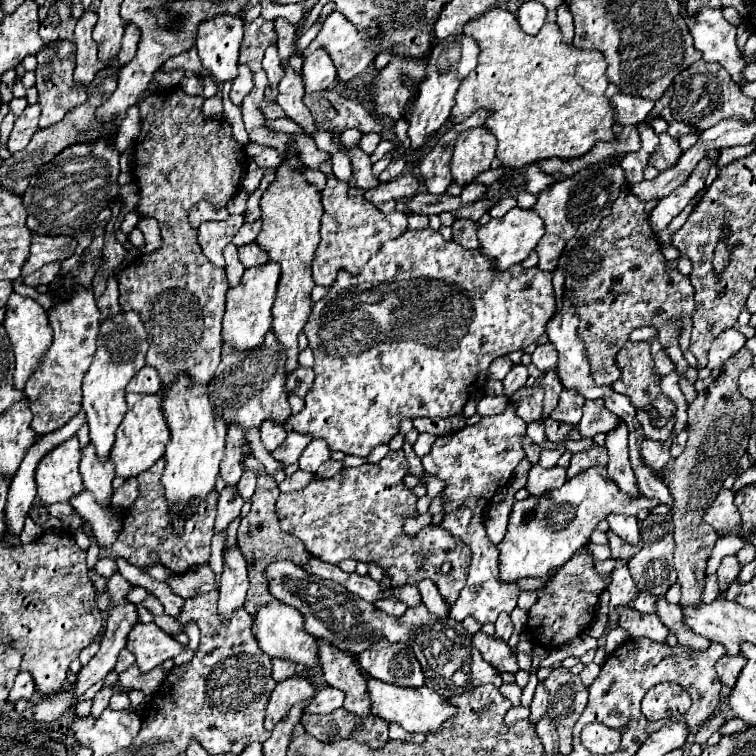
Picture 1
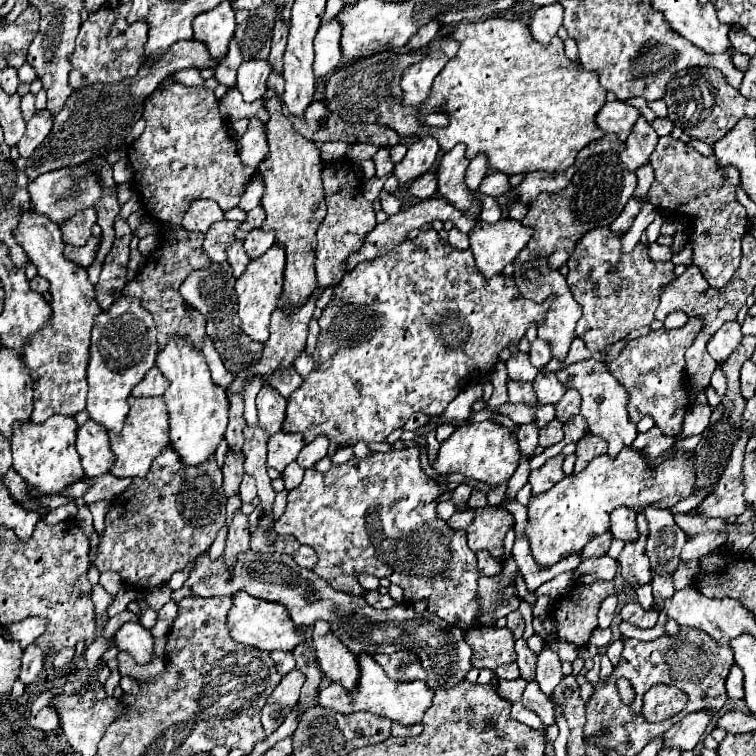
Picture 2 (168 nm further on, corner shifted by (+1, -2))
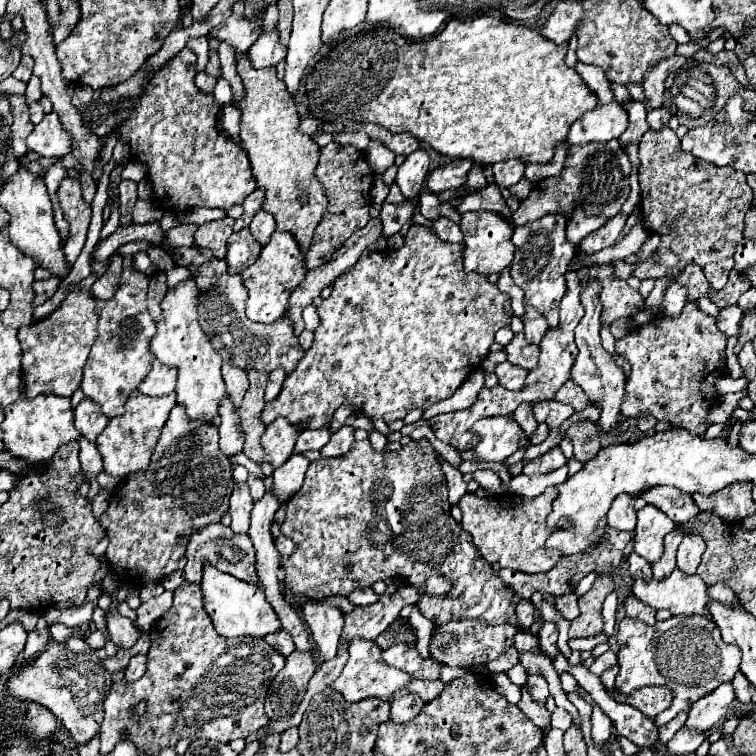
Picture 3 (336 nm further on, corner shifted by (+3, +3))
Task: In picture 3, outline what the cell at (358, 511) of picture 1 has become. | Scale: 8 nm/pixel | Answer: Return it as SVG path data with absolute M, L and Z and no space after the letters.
M369 439L355 441L345 457L321 457L313 461L307 469L303 487L287 501L281 533L297 543L297 551L285 563L285 585L289 585L293 593L309 593L313 599L327 595L347 597L355 589L371 587L371 583L389 577L401 577L413 587L423 587L429 573L439 571L451 581L451 589L441 597L421 593L417 601L419 611L437 627L453 619L485 619L489 625L517 625L515 605L511 605L511 597L515 595L513 589L493 573L487 561L483 561L469 541L469 533L459 529L459 523L451 517L449 509L451 503L447 499L445 475L441 473L435 449L429 441L409 441L401 451L375 451L369 445Z

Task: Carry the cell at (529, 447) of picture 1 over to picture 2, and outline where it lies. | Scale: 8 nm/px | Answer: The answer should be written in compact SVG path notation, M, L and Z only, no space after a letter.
M529 422L529 424L519 426L517 442L519 442L519 448L521 448L527 456L531 456L533 450L537 448L537 434L539 434L539 426L535 426L535 422Z

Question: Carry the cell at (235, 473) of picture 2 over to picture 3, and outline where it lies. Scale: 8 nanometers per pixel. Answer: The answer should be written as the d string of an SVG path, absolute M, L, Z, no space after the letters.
M225 399L225 405L221 405L221 425L219 425L219 447L227 459L235 457L237 453L243 453L243 433L241 433L241 423L239 415L229 405L229 399Z

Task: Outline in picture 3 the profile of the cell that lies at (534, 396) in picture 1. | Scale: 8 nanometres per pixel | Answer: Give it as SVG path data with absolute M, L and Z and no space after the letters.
M507 361L495 367L495 375L499 377L499 385L503 385L505 389L511 389L511 391L519 391L527 379L525 369L515 367L515 365L507 365Z

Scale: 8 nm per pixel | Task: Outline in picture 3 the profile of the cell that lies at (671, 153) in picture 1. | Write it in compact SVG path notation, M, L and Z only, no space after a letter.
M663 127L659 131L649 129L639 143L639 185L641 185L641 213L643 223L651 233L661 235L661 243L655 251L653 259L641 261L633 269L633 277L637 279L657 279L657 277L675 277L685 265L699 265L711 283L713 289L721 289L727 283L727 275L733 269L733 253L739 241L743 239L743 217L751 207L753 193L745 181L745 173L737 173L737 169L725 165L713 165L711 161L691 157L681 151L679 139L673 129Z

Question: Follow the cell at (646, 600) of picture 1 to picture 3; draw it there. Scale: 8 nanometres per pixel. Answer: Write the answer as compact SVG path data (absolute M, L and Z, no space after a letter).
M631 553L631 555L627 557L627 561L629 561L629 569L631 569L631 577L633 577L633 579L635 579L637 575L641 575L645 581L649 581L649 579L653 577L651 565L645 563L643 557L637 557L637 553Z

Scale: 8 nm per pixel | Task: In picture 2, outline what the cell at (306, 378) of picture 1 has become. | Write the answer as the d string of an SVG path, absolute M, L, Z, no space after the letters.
M303 350L303 354L299 354L299 358L295 360L295 370L305 378L313 370L313 356L305 354L305 350Z

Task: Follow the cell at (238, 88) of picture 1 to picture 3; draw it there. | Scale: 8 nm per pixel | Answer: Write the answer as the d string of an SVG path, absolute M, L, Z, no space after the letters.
M277 31L261 35L261 37L255 41L255 45L247 51L247 59L251 61L251 65L253 65L255 69L273 67L273 65L277 65L283 57L285 57L285 49L281 49L281 45L277 45Z

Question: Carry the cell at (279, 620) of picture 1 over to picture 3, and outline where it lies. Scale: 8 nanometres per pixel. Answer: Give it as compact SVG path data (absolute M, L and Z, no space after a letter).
M211 565L203 567L201 589L205 595L205 609L211 615L215 629L223 637L265 637L269 633L281 631L281 621L263 591L255 585L249 585L241 579L235 579L229 573L223 573Z

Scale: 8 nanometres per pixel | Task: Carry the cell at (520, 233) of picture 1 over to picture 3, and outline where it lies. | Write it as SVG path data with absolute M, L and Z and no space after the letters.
M491 211L465 213L459 227L465 235L463 263L465 263L467 271L477 271L477 273L489 275L489 273L501 273L505 267L511 265L513 253L515 253L515 245L511 243L513 225L501 213L491 213Z

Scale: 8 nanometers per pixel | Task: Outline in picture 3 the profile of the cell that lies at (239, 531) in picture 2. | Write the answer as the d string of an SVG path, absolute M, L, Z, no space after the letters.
M245 483L235 485L231 493L231 531L233 533L247 533L249 531L249 515L253 509L253 499L249 497L249 489Z

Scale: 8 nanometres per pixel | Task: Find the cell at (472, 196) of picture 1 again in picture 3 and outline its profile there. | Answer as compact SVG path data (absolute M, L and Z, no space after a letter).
M509 159L493 165L493 177L499 187L515 185L523 177L523 171L525 171L525 163L519 159Z

